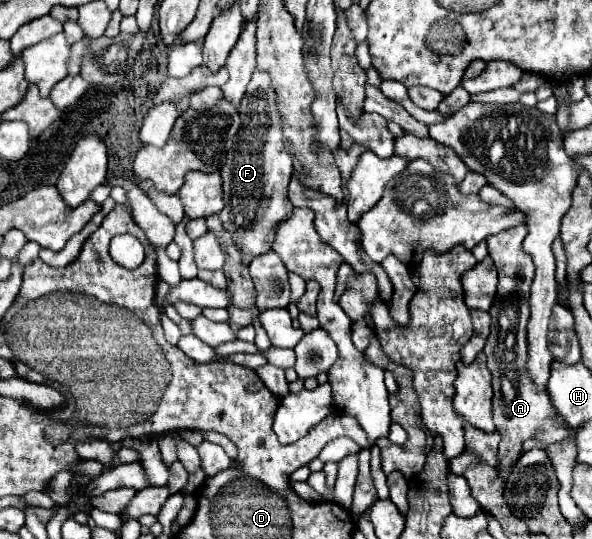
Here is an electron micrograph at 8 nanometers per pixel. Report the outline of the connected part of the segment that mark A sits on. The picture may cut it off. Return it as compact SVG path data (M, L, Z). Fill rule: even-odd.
M519 224L505 232L487 238L489 256L493 258L497 272L499 272L499 286L493 306L489 308L491 314L491 334L483 348L487 356L487 368L493 376L493 422L497 432L501 434L499 442L499 464L503 460L515 460L521 456L519 448L521 442L527 438L543 440L545 444L561 442L567 438L569 430L565 420L557 414L555 406L551 404L547 392L539 388L527 370L527 322L529 322L529 288L535 276L535 266L529 254L523 252L521 242L527 234L527 226Z

